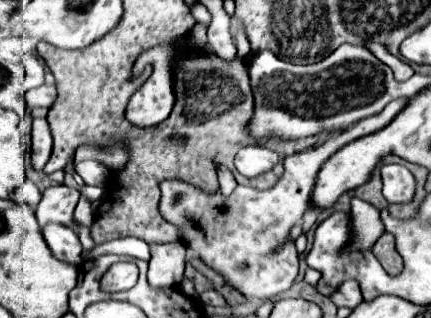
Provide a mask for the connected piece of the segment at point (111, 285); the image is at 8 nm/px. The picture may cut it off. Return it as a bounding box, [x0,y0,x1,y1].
[101,262,139,292]

